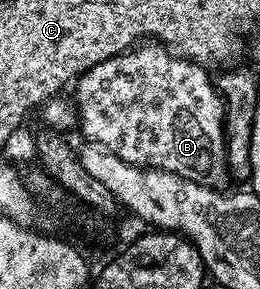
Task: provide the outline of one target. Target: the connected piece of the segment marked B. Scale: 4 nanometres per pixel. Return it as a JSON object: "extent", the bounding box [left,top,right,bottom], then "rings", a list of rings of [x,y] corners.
{"extent":[76,42,227,188],"rings":[[[145,42],[134,47],[128,52],[122,52],[120,56],[111,58],[99,66],[95,66],[84,76],[76,81],[77,100],[79,105],[79,128],[82,128],[90,136],[94,145],[100,146],[114,152],[125,162],[131,162],[140,168],[158,168],[164,172],[174,172],[175,174],[194,180],[196,184],[204,184],[206,188],[217,188],[221,179],[227,176],[227,157],[225,155],[225,102],[222,93],[217,93],[215,85],[209,81],[210,73],[202,65],[194,64],[191,60],[186,60],[180,54],[174,54],[160,42]]]}

